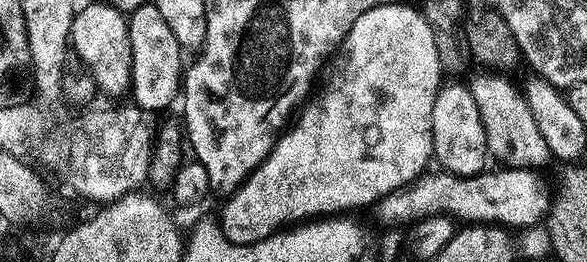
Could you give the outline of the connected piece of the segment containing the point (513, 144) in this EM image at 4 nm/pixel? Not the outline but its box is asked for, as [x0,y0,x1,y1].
[469,69,549,165]

